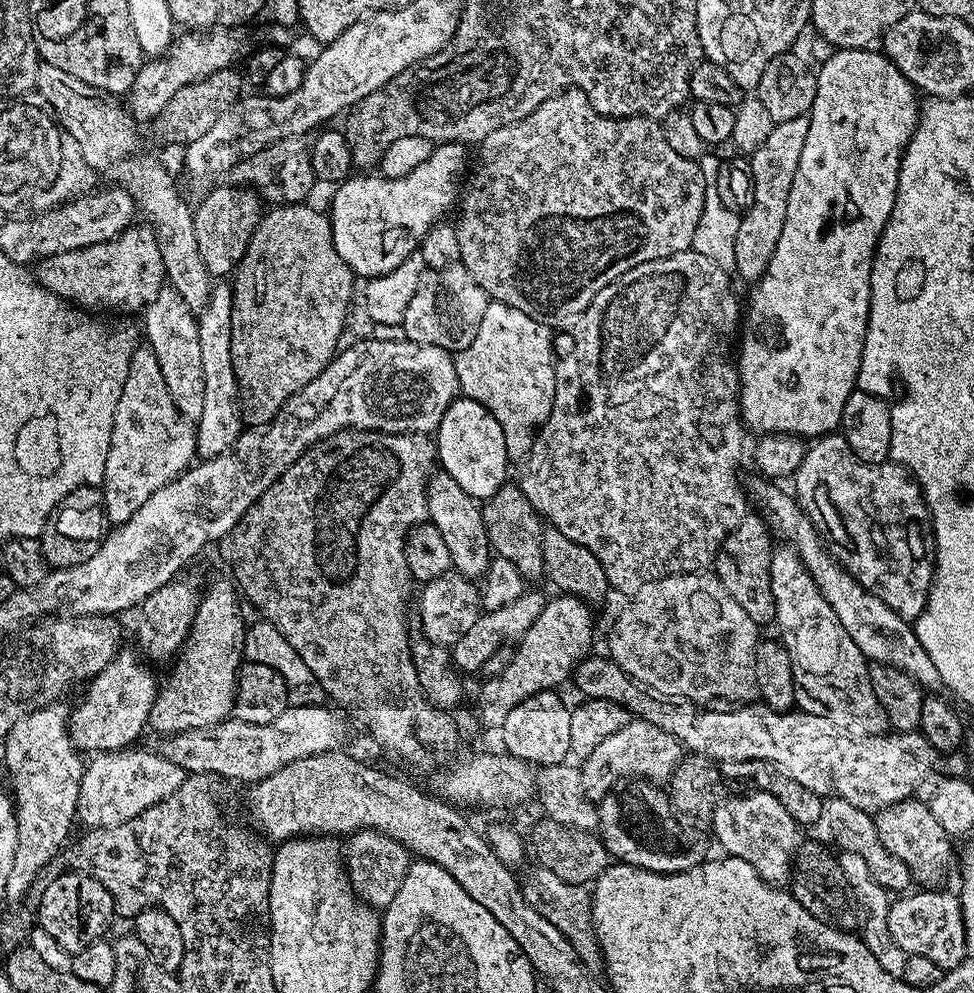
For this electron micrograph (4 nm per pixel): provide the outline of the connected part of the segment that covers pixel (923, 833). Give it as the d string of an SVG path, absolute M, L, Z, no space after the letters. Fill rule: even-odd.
M909 798L886 806L881 812L875 813L874 819L878 838L882 838L882 846L886 846L886 850L890 850L894 858L906 862L915 885L932 890L941 885L939 883L948 872L948 862L954 858L954 848L952 852L954 842L939 825L927 803L916 799Z

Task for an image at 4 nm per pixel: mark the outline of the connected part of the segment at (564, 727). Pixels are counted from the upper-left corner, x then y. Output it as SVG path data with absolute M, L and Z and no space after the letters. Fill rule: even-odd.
M556 690L535 692L521 704L516 704L510 714L506 714L502 725L503 751L533 766L563 764L569 759L572 708L564 705L564 700L558 693Z

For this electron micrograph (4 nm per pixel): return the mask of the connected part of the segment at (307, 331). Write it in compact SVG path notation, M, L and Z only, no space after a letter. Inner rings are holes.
M301 202L298 204L285 204L283 206L273 207L272 212L263 213L260 224L254 230L250 238L250 246L246 254L240 259L240 267L234 273L234 279L231 281L233 312L233 329L230 332L230 353L233 355L234 374L237 376L237 388L240 395L240 416L245 425L253 429L260 430L277 416L282 410L282 406L302 386L306 386L318 374L322 374L324 367L332 361L338 349L341 347L340 335L344 332L344 323L348 320L348 307L352 304L352 280L354 273L342 258L338 258L338 250L332 241L332 222L327 215L324 216L316 208L311 208L311 203Z

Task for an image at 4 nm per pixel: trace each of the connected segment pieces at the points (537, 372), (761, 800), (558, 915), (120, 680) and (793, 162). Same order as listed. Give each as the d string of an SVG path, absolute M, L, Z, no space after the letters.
M492 300L482 314L482 326L470 346L455 353L460 391L465 397L481 403L498 420L506 438L509 461L527 460L536 434L548 421L556 393L556 361L552 356L553 329L542 322Z
M755 790L745 793L745 796L732 796L729 800L728 797L721 799L712 815L710 829L727 855L750 862L768 884L783 885L783 880L787 881L794 871L794 857L801 847L801 829L774 794Z
M533 866L520 880L520 892L546 918L546 922L551 922L562 930L562 934L574 946L574 954L585 966L594 973L599 973L604 967L604 957L600 955L600 943L596 940L596 931L592 925L592 898L589 889L583 884L571 884L562 882L558 874L553 874L551 870L546 870L539 866Z
M121 650L97 676L87 681L88 689L85 690L84 697L77 702L76 708L74 704L68 718L68 733L81 753L119 752L135 745L139 741L136 739L143 734L144 728L146 732L149 727L148 715L154 706L154 698L158 691L158 679L156 680L155 674L147 666L149 667L147 663L142 662L135 651Z
M808 117L790 118L781 124L775 123L766 142L751 153L752 205L744 211L738 226L738 242L734 242L735 275L755 282L764 277L770 266L774 246L782 238L782 222L786 222L786 202L790 202L790 186L794 186L794 174L798 174L798 162L802 158L802 146L806 146Z

